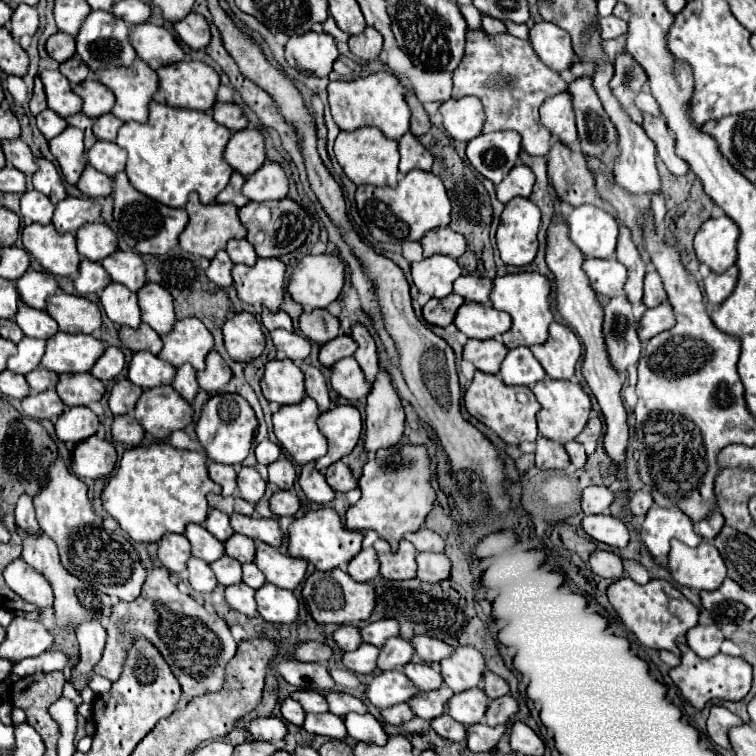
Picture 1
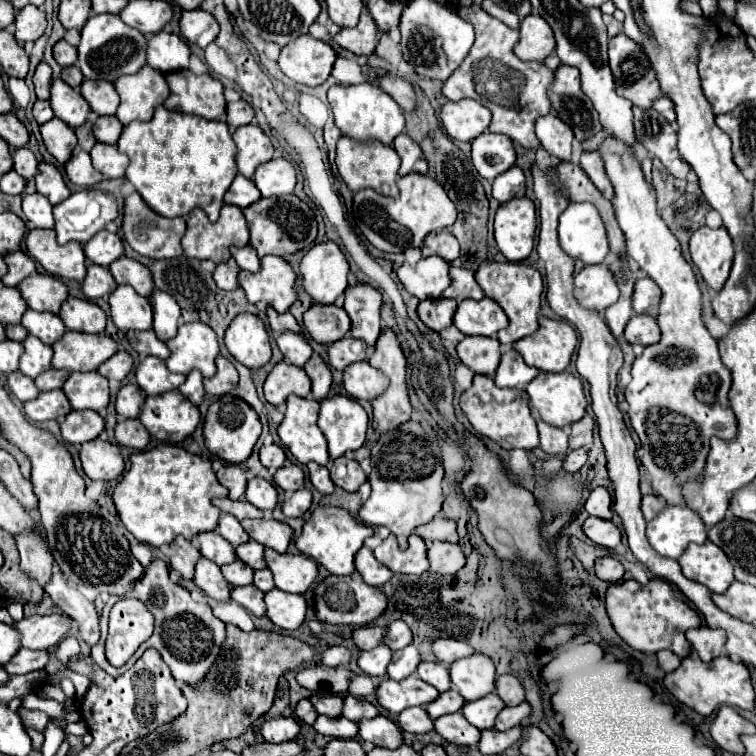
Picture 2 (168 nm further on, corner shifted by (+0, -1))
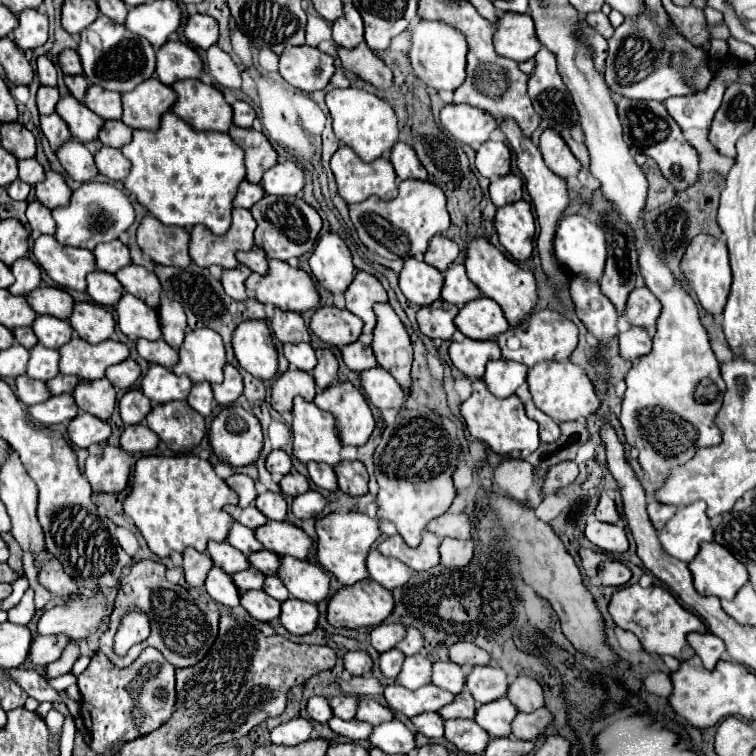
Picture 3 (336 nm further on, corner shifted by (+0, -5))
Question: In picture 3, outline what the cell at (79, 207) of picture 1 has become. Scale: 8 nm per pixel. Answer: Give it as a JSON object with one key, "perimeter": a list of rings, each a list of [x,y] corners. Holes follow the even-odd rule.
{"perimeter":[[[88,181],[72,193],[68,205],[56,207],[52,211],[52,217],[56,221],[54,237],[58,239],[58,243],[70,245],[70,247],[86,247],[92,251],[98,243],[118,239],[118,235],[134,223],[134,209],[124,191],[116,189],[110,183]]]}

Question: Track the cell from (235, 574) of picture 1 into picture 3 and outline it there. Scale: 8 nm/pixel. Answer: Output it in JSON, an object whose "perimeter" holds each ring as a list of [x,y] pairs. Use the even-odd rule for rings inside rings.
{"perimeter":[[[248,567],[240,573],[232,573],[232,579],[236,583],[236,587],[240,591],[250,591],[250,589],[262,589],[264,583],[264,575],[260,571],[256,571],[254,567]]]}

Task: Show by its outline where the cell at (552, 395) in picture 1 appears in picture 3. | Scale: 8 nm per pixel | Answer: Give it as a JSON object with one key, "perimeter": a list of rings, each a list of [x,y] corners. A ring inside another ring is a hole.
{"perimeter":[[[544,363],[534,365],[528,371],[528,387],[532,393],[534,405],[544,411],[548,417],[552,417],[556,423],[562,421],[578,421],[586,419],[590,413],[594,413],[600,407],[600,399],[594,393],[594,385],[588,379],[588,375],[574,363]]]}

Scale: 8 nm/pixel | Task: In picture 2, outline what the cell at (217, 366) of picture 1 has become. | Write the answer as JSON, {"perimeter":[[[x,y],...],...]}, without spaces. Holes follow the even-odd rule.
{"perimeter":[[[222,355],[216,359],[216,367],[218,367],[218,373],[214,377],[210,377],[210,379],[204,379],[204,387],[206,387],[208,395],[222,397],[222,395],[230,393],[238,385],[238,371]]]}

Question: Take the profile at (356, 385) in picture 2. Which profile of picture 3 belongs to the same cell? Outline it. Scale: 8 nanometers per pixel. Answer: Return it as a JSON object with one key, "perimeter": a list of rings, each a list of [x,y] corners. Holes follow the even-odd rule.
{"perimeter":[[[372,367],[362,371],[360,379],[368,401],[378,409],[400,409],[404,405],[406,393],[400,391],[400,385],[386,369]]]}

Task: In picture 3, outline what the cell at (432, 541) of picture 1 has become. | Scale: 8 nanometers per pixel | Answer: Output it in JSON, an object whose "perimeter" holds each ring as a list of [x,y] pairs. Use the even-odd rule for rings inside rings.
{"perimeter":[[[444,513],[444,515],[436,517],[436,521],[430,521],[426,531],[434,533],[440,539],[444,539],[444,537],[470,539],[470,519],[464,513],[458,513],[458,515]]]}

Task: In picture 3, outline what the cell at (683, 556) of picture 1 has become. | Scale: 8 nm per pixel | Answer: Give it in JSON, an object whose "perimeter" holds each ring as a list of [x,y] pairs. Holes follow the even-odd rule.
{"perimeter":[[[710,541],[702,543],[698,555],[688,563],[694,577],[694,587],[700,595],[716,595],[720,599],[732,599],[738,589],[748,581],[748,573],[728,549]]]}

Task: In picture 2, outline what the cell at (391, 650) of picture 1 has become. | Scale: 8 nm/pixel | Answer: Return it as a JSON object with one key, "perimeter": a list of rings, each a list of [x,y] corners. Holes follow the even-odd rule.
{"perimeter":[[[408,645],[408,647],[394,653],[392,663],[388,665],[388,675],[394,681],[406,679],[412,673],[416,673],[416,665],[420,665],[420,653],[414,645]]]}

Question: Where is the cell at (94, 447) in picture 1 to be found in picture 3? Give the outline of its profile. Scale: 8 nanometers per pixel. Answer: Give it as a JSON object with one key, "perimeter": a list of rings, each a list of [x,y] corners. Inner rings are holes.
{"perimeter":[[[106,445],[100,455],[88,455],[84,475],[96,493],[120,493],[128,485],[128,453],[120,447]]]}

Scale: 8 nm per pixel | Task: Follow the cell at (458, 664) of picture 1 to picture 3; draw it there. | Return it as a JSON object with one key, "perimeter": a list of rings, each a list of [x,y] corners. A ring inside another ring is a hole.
{"perimeter":[[[478,665],[466,675],[466,689],[480,705],[496,701],[506,695],[506,689],[508,689],[506,673],[500,667]]]}

